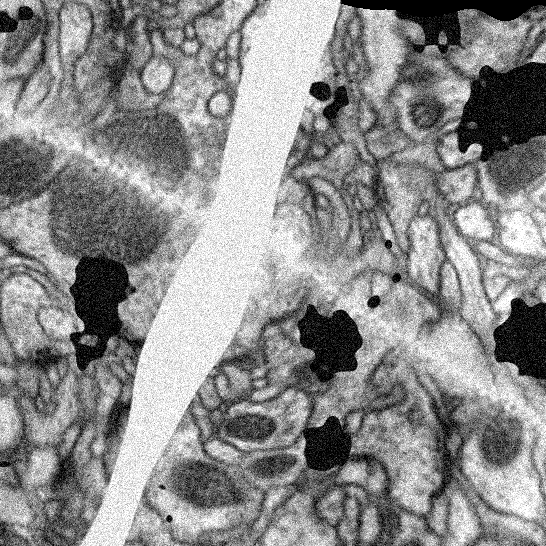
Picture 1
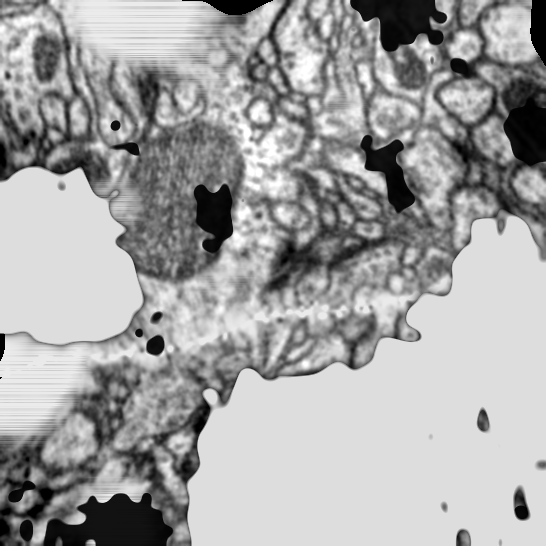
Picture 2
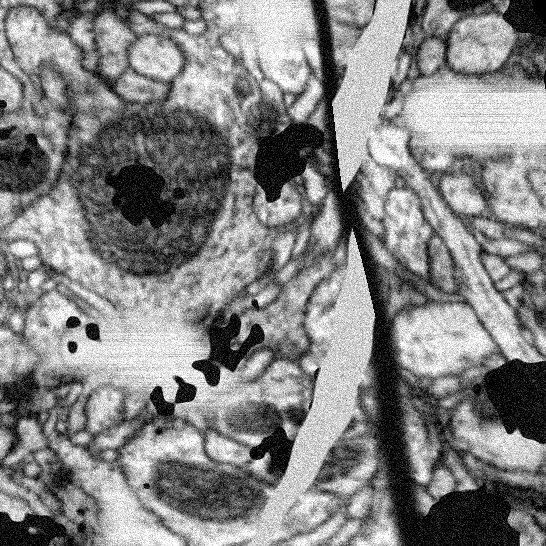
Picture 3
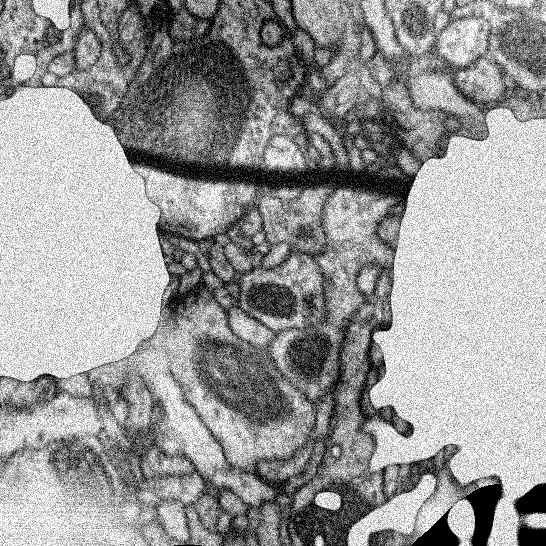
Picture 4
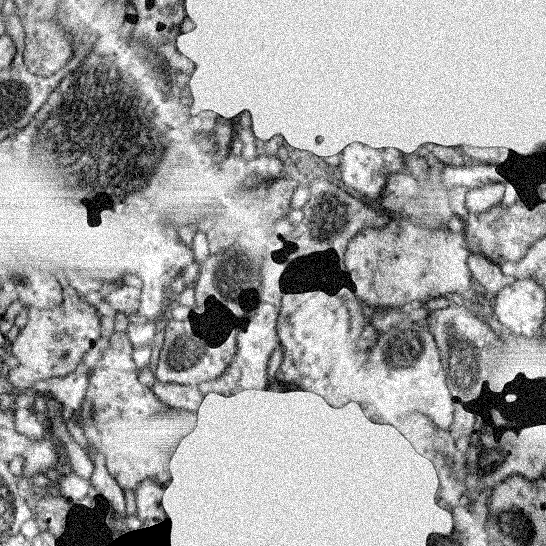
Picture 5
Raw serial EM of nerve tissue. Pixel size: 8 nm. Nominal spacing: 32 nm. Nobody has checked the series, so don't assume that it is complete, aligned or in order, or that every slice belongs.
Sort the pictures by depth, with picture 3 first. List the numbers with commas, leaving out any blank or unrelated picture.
3, 4, 1, 2, 5

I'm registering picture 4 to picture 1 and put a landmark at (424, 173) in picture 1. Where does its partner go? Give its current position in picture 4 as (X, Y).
(438, 84)

